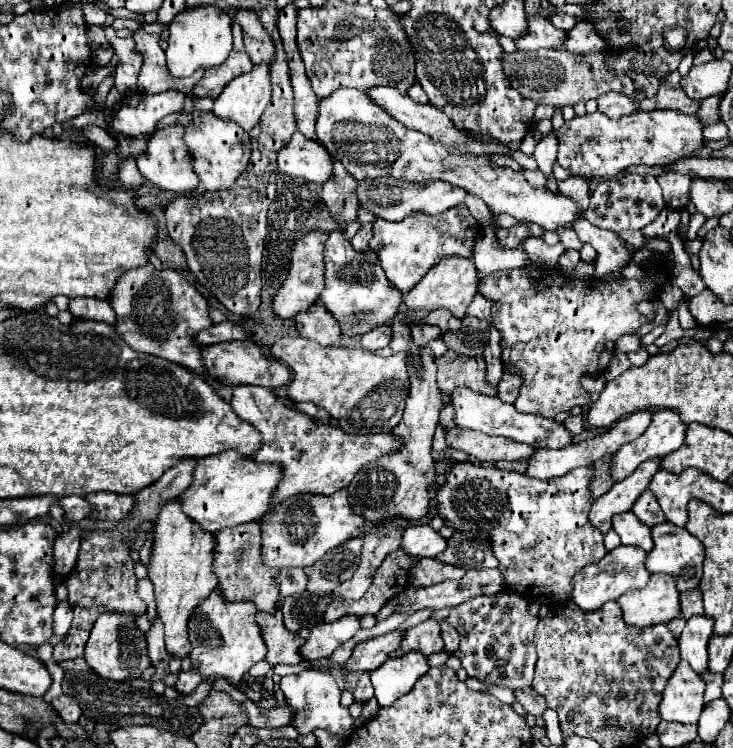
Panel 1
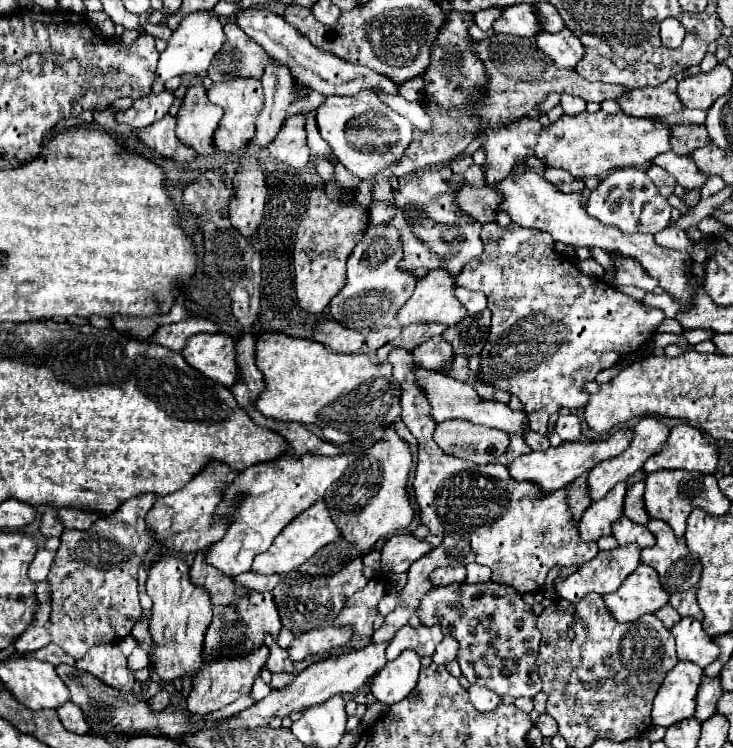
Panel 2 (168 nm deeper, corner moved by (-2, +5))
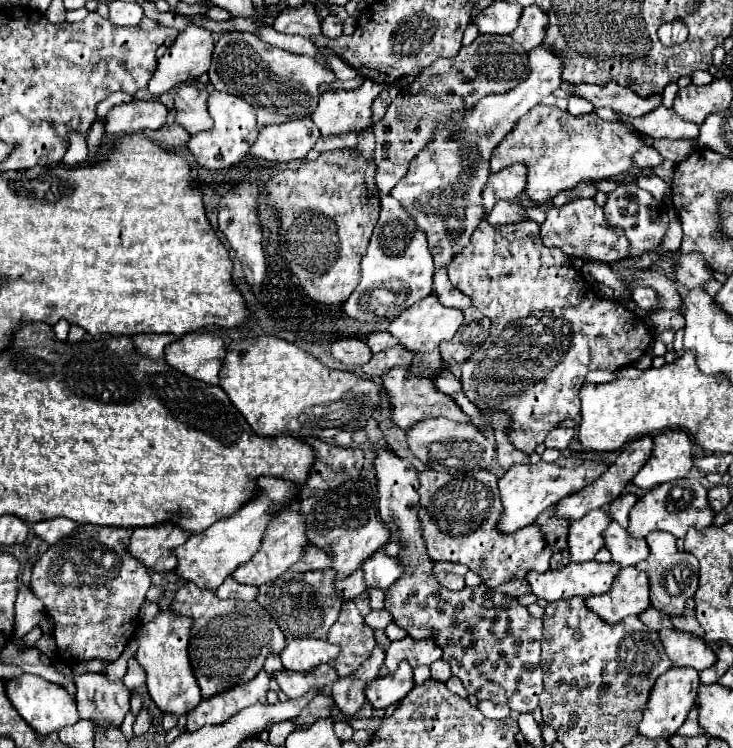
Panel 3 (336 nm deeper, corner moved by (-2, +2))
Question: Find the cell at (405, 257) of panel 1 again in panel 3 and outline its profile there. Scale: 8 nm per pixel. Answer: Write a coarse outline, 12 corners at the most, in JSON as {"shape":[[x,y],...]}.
{"shape":[[554,48],[532,72],[438,126],[390,192],[426,234],[436,270],[484,220],[494,146],[562,84]]}

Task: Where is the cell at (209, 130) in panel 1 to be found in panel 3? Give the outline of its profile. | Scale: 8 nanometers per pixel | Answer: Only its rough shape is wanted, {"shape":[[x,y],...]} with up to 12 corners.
{"shape":[[180,86],[176,124],[190,134],[210,130],[206,90]]}

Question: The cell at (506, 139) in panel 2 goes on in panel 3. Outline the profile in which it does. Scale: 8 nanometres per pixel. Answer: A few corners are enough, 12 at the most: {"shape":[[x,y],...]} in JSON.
{"shape":[[516,162],[488,176],[484,212],[500,198],[518,196],[528,170]]}

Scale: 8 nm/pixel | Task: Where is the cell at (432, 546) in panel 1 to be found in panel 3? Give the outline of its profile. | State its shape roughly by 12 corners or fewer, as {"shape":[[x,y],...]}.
{"shape":[[384,550],[364,564],[368,588],[388,588],[404,562]]}

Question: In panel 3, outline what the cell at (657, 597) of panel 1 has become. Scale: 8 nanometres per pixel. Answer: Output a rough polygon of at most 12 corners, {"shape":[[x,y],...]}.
{"shape":[[618,572],[586,606],[610,624],[650,608],[646,572]]}

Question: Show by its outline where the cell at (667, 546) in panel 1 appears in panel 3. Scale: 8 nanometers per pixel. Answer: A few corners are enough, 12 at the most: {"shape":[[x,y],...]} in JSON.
{"shape":[[668,532],[648,534],[650,602],[682,614],[698,588],[698,560]]}

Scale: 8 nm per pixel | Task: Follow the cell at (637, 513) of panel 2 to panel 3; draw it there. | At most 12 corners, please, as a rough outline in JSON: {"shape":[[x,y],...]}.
{"shape":[[620,494],[610,502],[612,520],[628,528],[628,514],[636,504],[636,494]]}

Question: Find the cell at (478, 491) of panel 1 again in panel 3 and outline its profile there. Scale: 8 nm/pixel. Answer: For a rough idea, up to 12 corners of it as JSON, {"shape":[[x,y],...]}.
{"shape":[[488,470],[418,474],[434,562],[458,562],[520,598],[550,570],[538,524],[498,530]]}

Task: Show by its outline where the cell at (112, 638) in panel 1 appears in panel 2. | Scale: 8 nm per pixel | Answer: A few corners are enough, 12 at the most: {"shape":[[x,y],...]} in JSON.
{"shape":[[117,643],[95,645],[76,667],[122,693],[134,673]]}

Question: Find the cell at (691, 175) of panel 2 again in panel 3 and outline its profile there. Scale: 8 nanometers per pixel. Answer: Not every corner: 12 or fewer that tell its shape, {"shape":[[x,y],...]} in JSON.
{"shape":[[644,146],[634,154],[640,168],[662,166],[658,150]]}

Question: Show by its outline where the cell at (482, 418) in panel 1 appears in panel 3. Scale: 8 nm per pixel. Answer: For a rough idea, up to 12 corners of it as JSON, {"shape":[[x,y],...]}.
{"shape":[[408,368],[382,376],[392,422],[410,428],[444,416],[470,422],[430,378]]}

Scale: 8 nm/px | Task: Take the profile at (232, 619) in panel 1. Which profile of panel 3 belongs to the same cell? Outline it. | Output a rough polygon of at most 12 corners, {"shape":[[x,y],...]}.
{"shape":[[270,674],[218,692],[188,714],[188,730],[222,724],[266,702]]}

